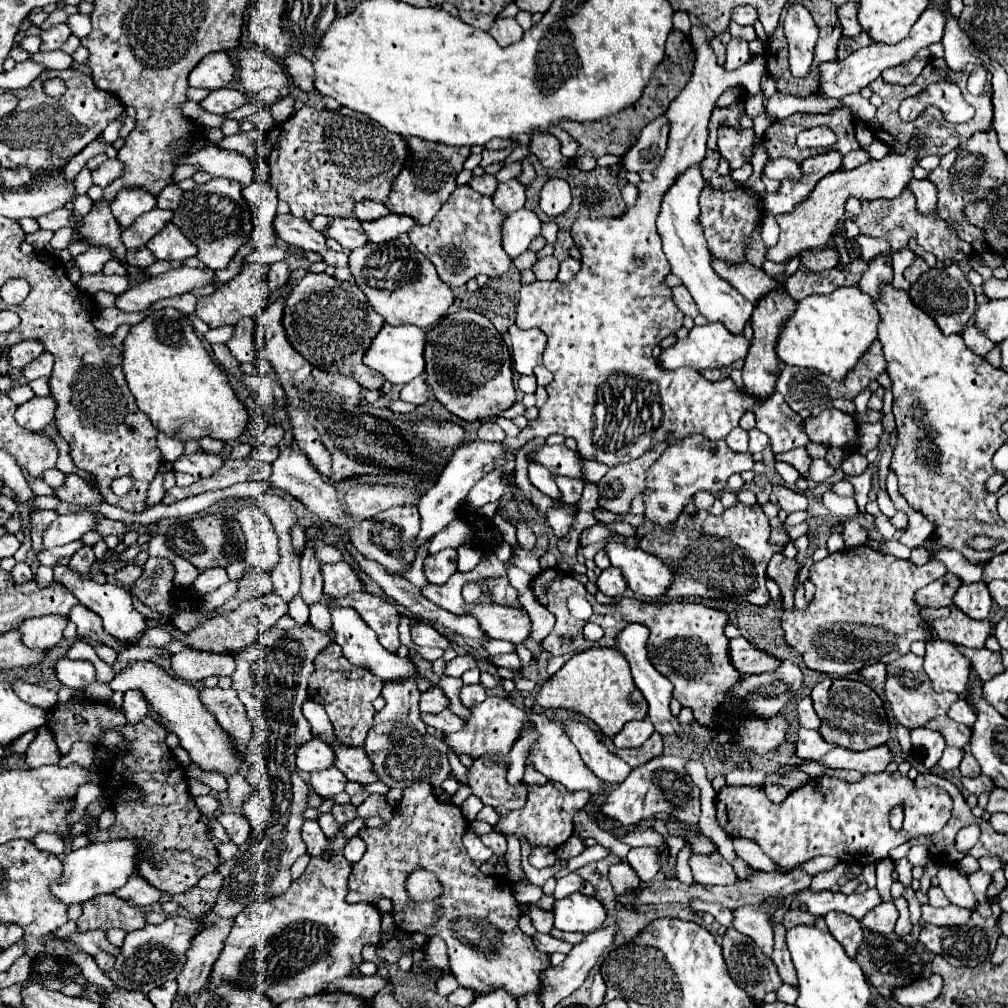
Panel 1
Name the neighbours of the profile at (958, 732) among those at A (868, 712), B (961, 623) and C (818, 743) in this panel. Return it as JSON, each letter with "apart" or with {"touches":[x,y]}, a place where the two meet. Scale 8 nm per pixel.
{"A":"apart","B":"apart","C":"apart"}

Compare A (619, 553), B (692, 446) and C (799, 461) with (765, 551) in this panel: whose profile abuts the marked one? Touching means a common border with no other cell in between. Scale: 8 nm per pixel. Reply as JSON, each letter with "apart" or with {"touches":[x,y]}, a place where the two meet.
{"A":{"touches":[663,562]},"B":{"touches":[671,523]},"C":"apart"}

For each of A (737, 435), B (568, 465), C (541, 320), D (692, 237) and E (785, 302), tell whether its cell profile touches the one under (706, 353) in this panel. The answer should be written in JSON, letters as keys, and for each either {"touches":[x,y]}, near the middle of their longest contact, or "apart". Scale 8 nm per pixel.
{"A":"apart","B":"apart","C":{"touches":[676,368]},"D":{"touches":[725,326]},"E":{"touches":[749,349]}}

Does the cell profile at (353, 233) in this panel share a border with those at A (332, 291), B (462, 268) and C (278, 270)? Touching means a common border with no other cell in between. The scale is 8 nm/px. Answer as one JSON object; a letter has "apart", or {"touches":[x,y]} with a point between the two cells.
{"A":"apart","B":"apart","C":"apart"}

